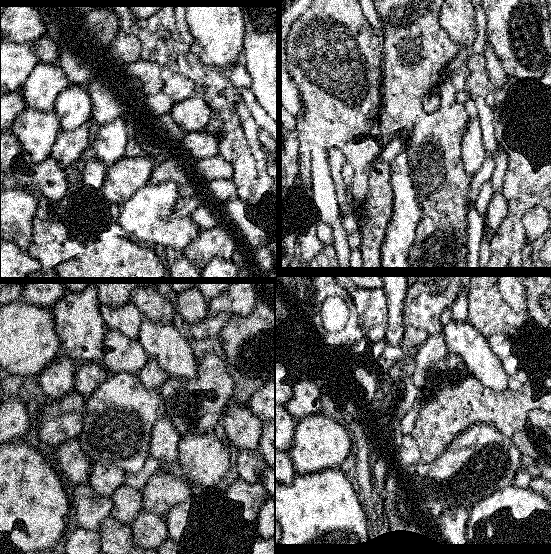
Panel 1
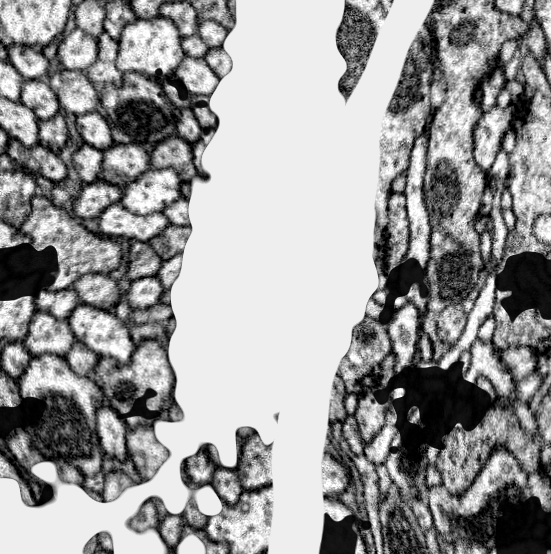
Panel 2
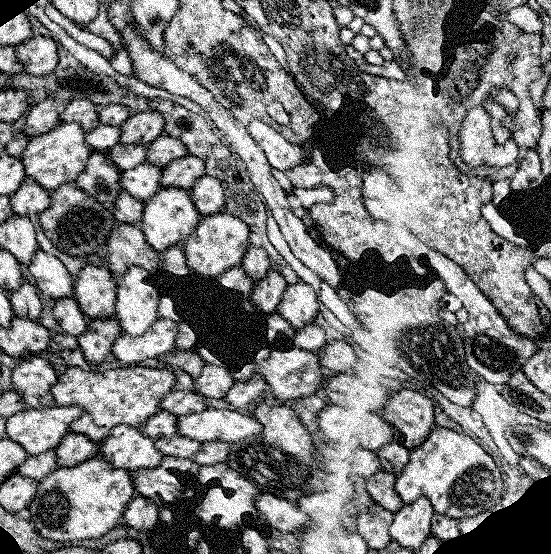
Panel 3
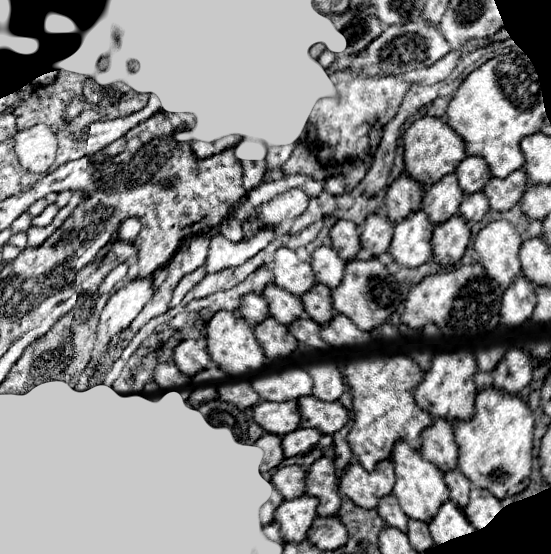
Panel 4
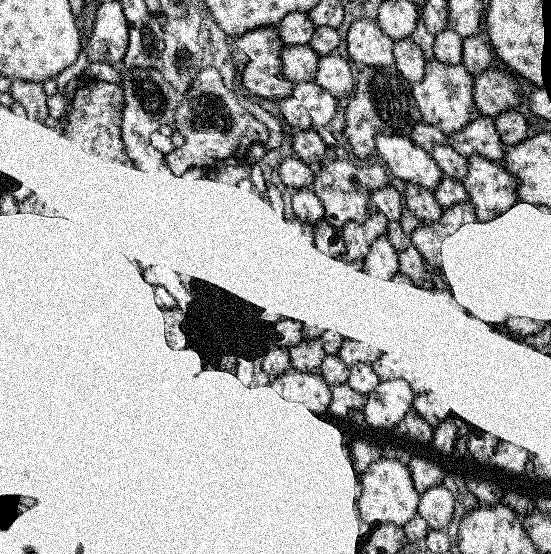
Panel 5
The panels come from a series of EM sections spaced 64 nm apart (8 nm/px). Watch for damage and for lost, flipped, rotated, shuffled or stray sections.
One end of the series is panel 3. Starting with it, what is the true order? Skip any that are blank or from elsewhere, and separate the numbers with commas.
3, 5, 4, 1, 2

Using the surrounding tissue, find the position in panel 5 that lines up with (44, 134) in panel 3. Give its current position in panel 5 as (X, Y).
(387, 525)

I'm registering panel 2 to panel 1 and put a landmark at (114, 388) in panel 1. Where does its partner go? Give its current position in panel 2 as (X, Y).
(43, 371)

